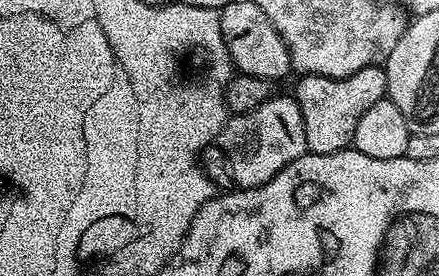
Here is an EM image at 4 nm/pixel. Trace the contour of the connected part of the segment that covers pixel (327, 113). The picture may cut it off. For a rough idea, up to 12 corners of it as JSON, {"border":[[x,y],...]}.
{"border":[[383,66],[295,79],[309,154],[352,146],[386,97]]}

